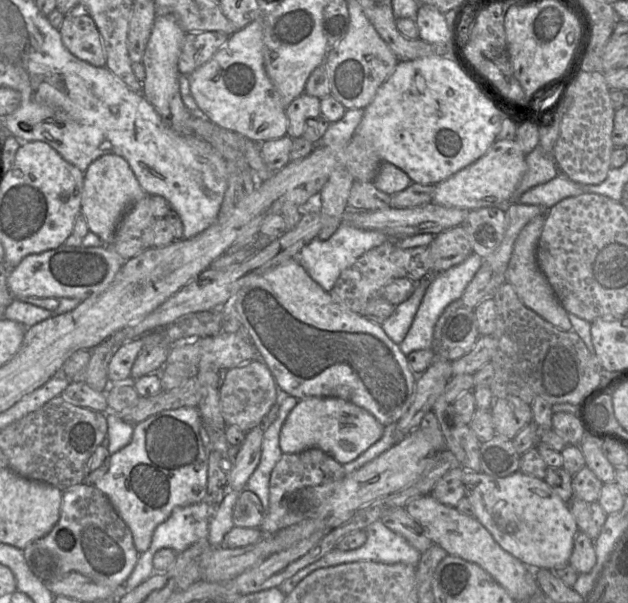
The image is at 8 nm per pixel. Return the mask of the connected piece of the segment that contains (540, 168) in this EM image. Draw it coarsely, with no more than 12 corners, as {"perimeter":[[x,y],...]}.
{"perimeter":[[539,144],[525,156],[526,171],[509,204],[558,173],[552,154]]}

